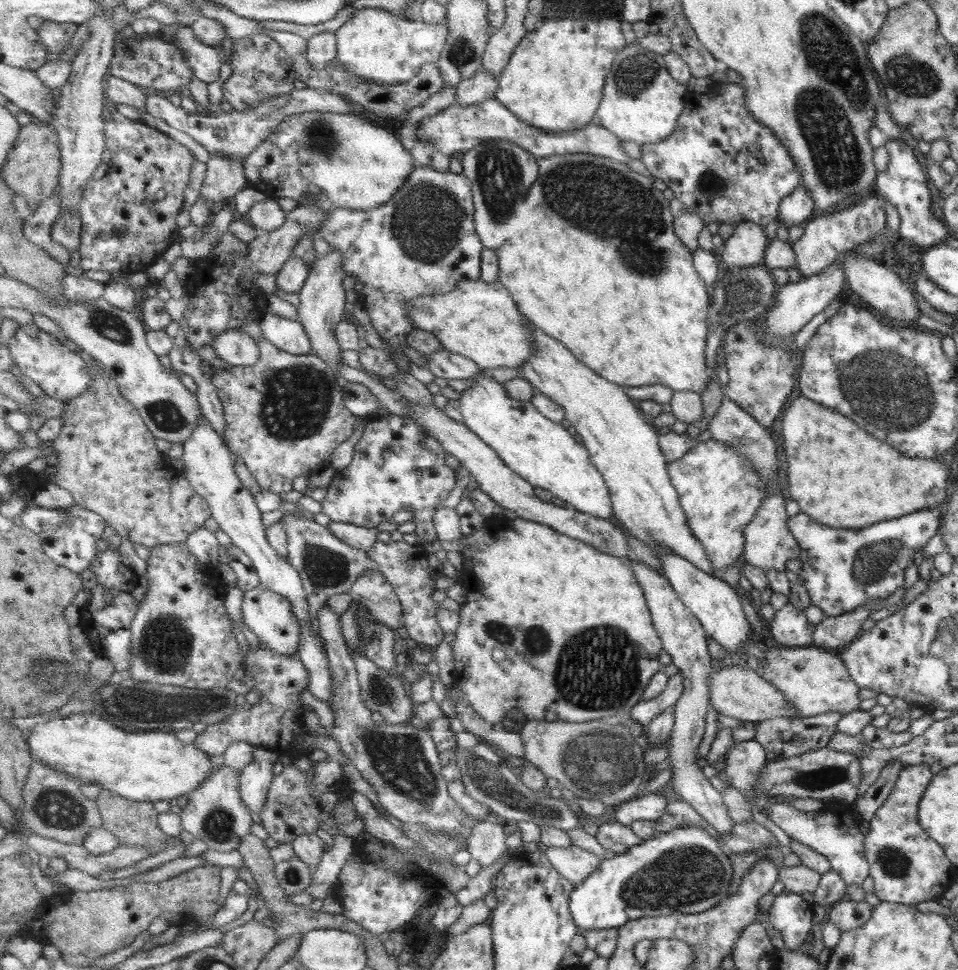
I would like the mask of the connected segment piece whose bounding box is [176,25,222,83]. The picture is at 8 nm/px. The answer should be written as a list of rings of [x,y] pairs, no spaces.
[[[181,25],[176,32],[177,46],[185,51],[187,61],[192,64],[195,76],[204,82],[220,80],[222,60],[214,46],[207,46],[197,35],[194,27]]]

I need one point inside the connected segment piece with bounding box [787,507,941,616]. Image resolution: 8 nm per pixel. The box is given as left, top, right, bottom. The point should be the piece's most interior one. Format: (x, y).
(841, 569)

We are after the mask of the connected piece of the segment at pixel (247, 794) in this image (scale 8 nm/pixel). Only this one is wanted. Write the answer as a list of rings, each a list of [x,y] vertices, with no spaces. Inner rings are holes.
[[[256,746],[255,755],[254,762],[242,772],[241,793],[249,808],[260,815],[268,804],[276,772],[280,770],[280,754],[272,752],[270,748]]]

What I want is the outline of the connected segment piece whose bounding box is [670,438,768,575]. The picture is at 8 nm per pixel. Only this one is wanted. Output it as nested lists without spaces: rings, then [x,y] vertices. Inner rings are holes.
[[[712,438],[699,441],[687,457],[671,462],[670,470],[672,482],[683,499],[691,530],[702,540],[708,558],[715,564],[716,574],[722,575],[728,566],[742,560],[742,548],[747,544],[743,531],[767,500],[768,484],[738,451]]]

